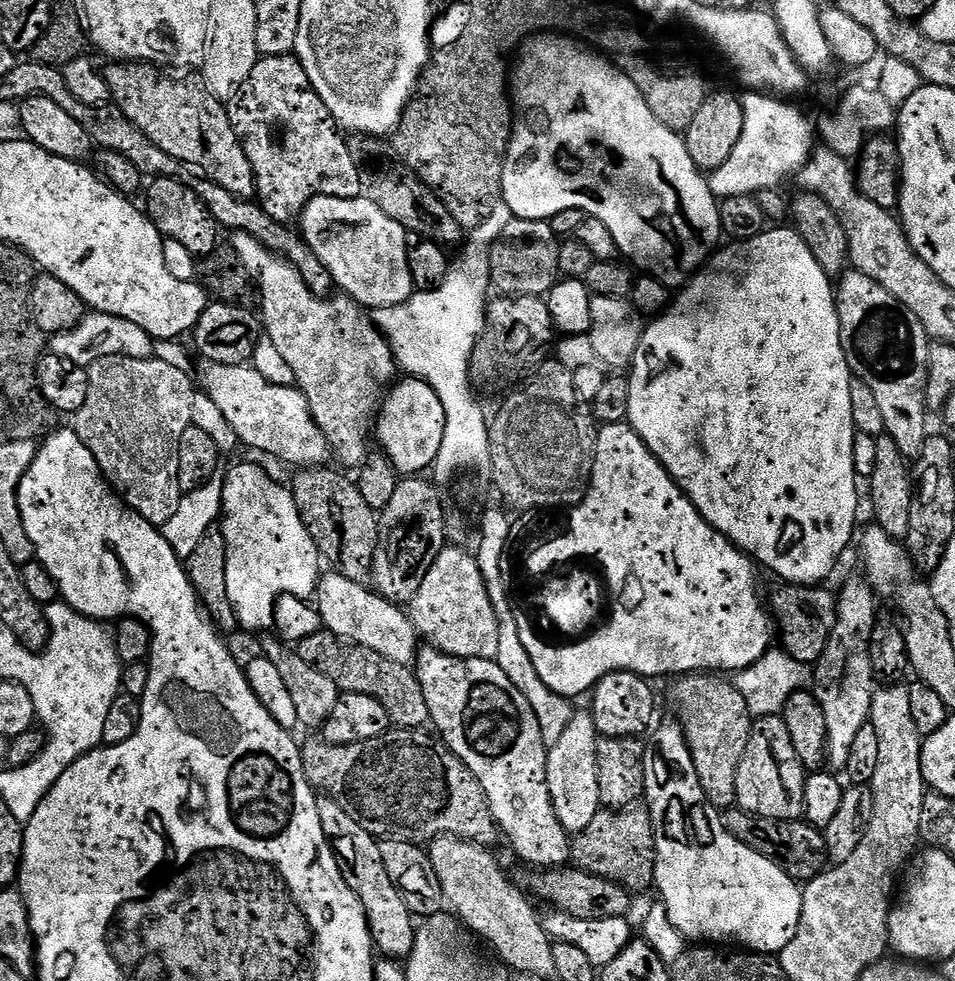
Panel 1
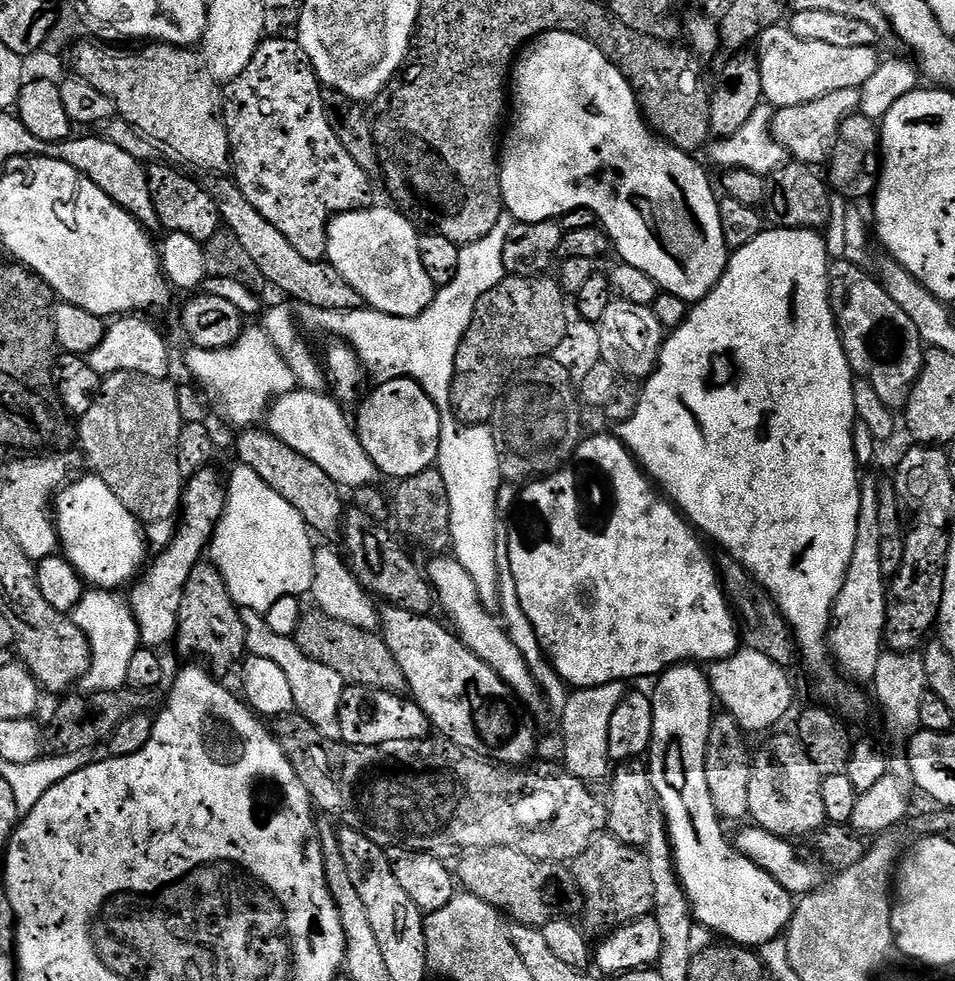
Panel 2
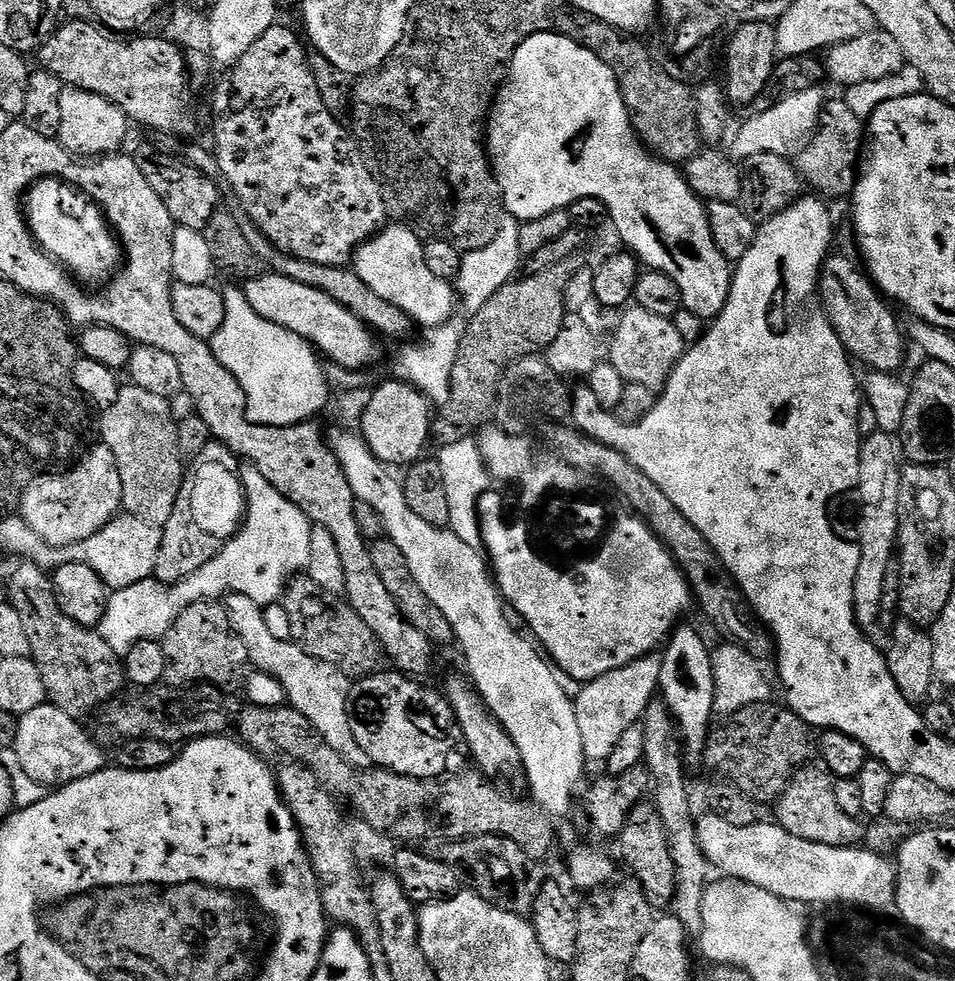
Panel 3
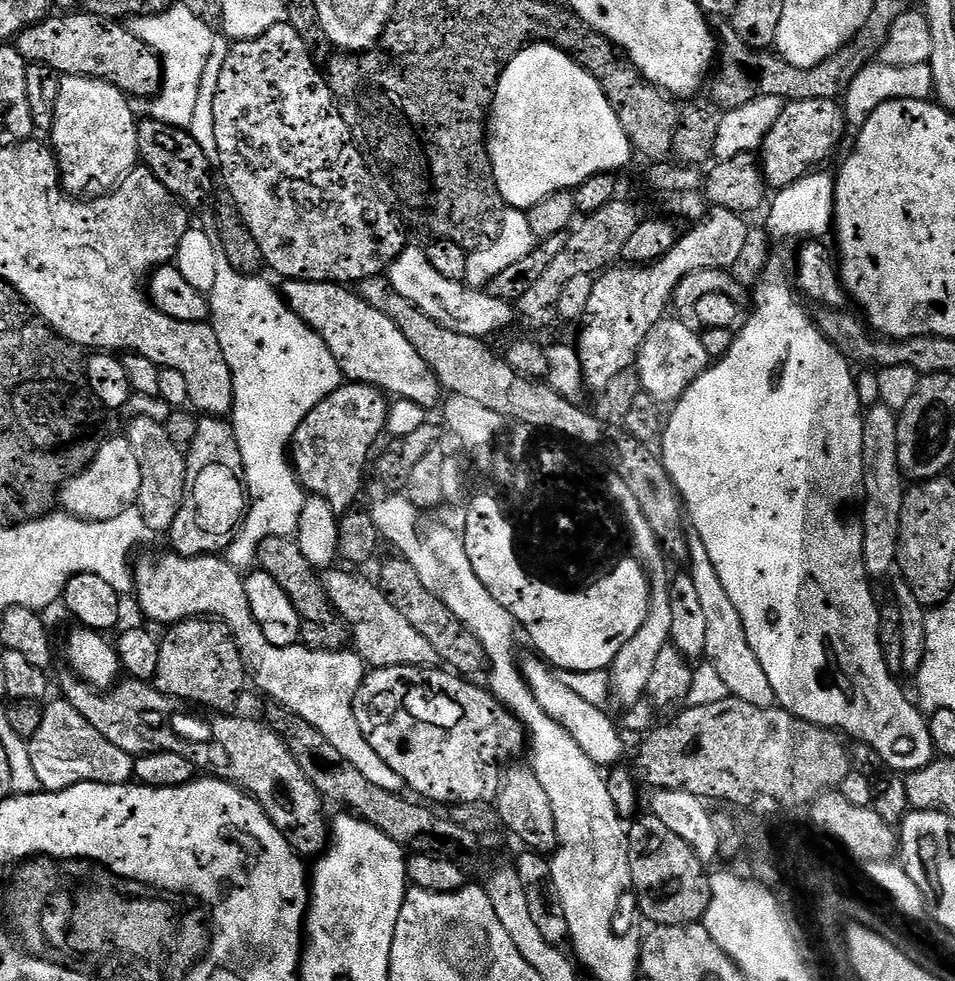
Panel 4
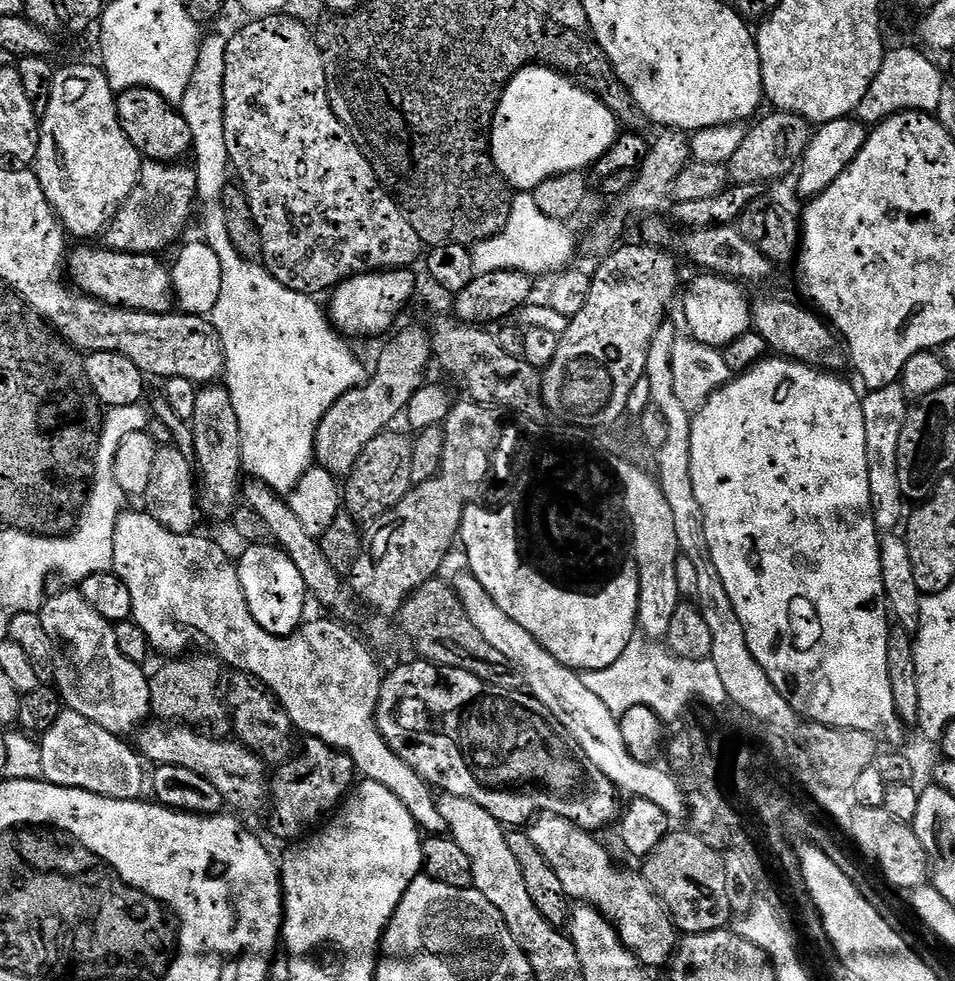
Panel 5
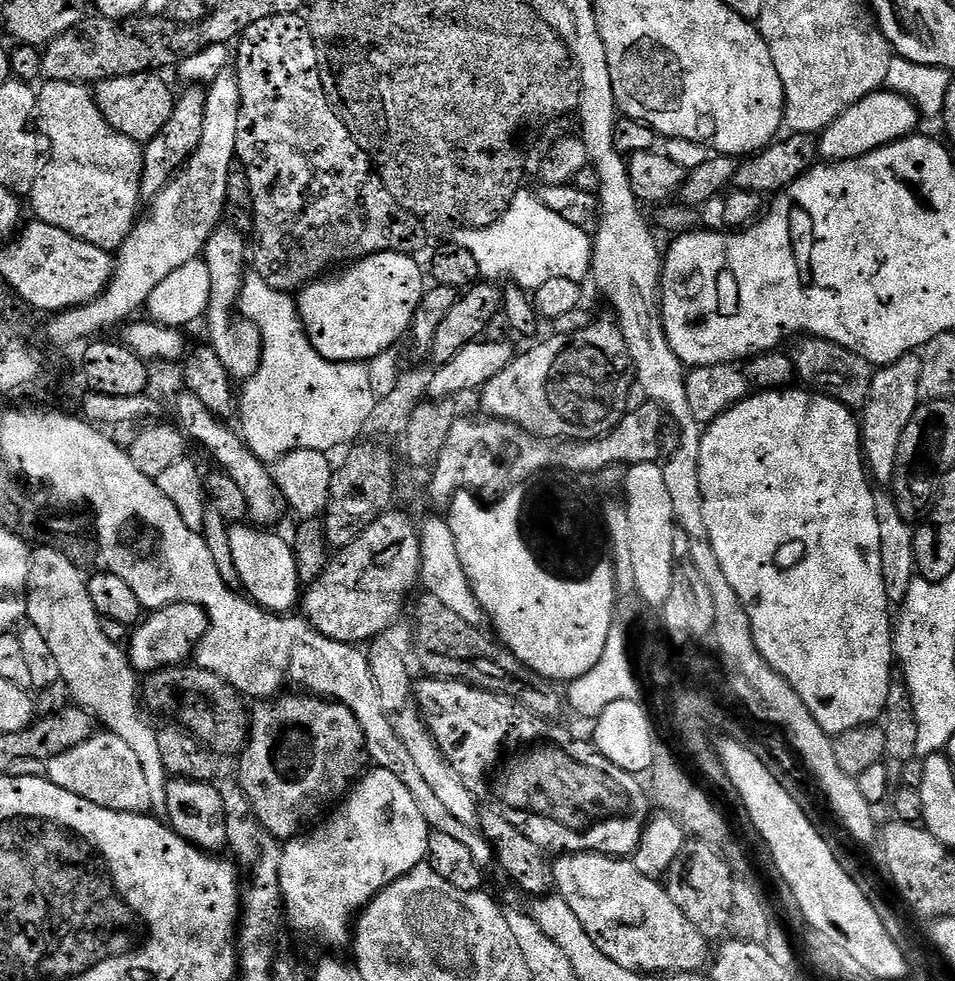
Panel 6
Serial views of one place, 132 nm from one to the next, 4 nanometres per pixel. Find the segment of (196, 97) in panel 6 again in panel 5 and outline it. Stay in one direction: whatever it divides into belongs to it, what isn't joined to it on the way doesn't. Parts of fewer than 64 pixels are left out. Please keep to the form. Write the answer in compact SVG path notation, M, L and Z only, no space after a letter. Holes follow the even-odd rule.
M149 160L141 163L138 182L130 196L126 198L126 202L122 202L116 217L109 222L102 236L103 243L116 252L163 253L163 248L170 247L183 230L186 220L192 212L192 202L194 204L197 198L195 167L188 165L187 168L184 162L165 162L163 160Z

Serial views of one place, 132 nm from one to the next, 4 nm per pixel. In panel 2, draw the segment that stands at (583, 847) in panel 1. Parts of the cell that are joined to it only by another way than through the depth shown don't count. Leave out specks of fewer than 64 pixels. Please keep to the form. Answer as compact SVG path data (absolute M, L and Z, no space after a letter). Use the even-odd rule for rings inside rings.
M611 834L595 836L586 850L582 850L582 854L571 861L570 871L584 896L582 924L589 933L607 934L653 911L654 885L650 878L650 862L641 849Z

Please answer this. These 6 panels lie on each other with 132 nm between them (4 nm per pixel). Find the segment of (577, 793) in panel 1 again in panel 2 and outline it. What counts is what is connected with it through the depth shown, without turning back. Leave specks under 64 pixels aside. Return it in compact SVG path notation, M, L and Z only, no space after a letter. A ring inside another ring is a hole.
M623 683L603 684L593 688L573 691L566 702L562 715L564 721L563 767L579 780L593 782L609 775L608 739L610 738L610 717L624 700L626 688Z

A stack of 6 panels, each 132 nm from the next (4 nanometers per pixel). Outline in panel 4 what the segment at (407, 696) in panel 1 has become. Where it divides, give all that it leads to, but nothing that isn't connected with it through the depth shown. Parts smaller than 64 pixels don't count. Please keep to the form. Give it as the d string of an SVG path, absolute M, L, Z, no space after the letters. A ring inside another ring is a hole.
M271 536L258 546L256 564L259 571L270 574L282 590L286 590L286 598L294 602L294 610L298 610L300 619L300 639L309 648L321 648L331 652L341 651L349 643L348 623L334 610L330 598L326 598L326 590L320 581L321 573L306 562L302 550L298 550L298 542L291 536Z

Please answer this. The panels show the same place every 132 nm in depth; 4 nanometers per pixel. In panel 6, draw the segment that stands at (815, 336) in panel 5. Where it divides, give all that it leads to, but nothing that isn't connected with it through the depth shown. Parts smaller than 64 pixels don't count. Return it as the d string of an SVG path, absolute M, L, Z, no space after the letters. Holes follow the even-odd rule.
M816 336L799 337L791 345L790 355L799 383L805 389L821 392L824 396L834 398L853 410L863 409L868 403L870 386L874 375L874 366L866 358L846 350L829 340L819 340Z

